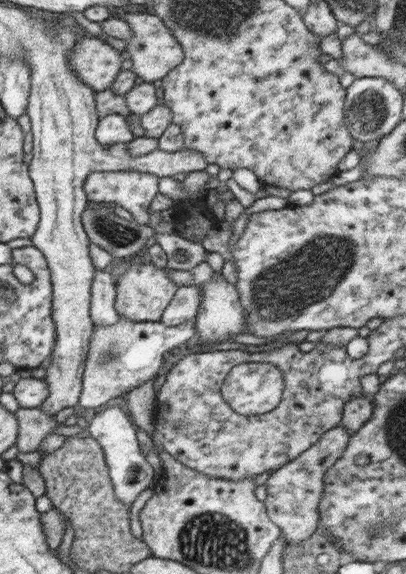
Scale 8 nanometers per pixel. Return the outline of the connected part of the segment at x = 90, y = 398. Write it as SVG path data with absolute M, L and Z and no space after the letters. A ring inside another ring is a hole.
M125 317L118 318L116 324L110 324L110 326L95 326L92 330L92 336L90 336L90 348L88 348L88 358L84 362L84 372L82 372L82 392L79 396L79 404L84 408L93 408L99 410L106 406L108 402L113 403L119 400L130 390L139 387L140 385L153 380L158 376L158 370L164 362L164 354L170 352L174 347L178 347L179 344L185 343L189 338L192 338L196 334L196 318L179 324L178 326L164 326L162 322L134 322ZM146 338L146 348L142 350L140 356L126 356L130 352L140 352L140 350L134 350L134 346L138 344L138 340Z

